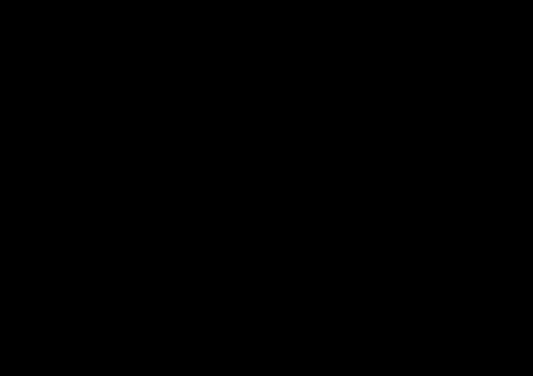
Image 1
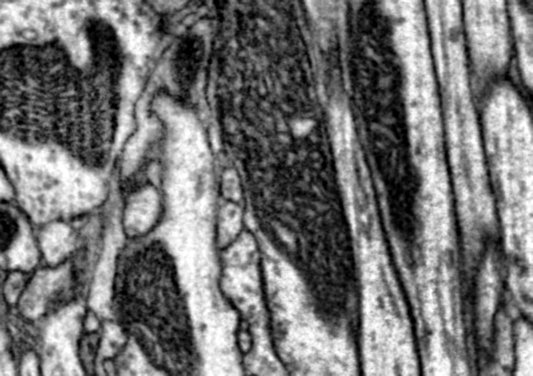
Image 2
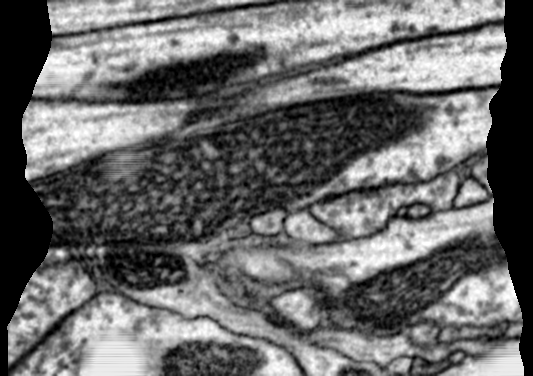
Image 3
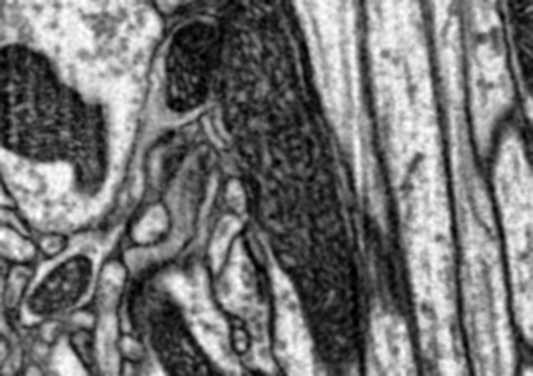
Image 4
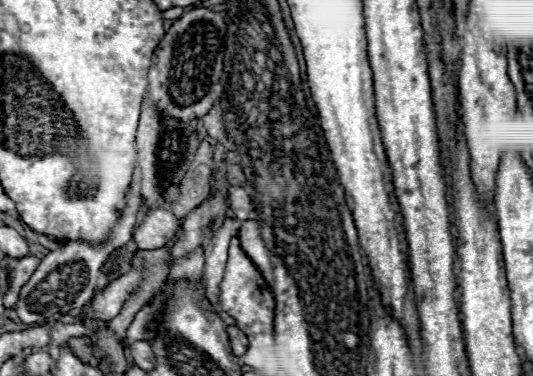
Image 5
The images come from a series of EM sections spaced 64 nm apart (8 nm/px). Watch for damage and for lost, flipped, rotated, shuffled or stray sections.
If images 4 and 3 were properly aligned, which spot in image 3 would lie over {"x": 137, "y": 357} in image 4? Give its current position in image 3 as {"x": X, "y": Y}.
{"x": 437, "y": 316}

